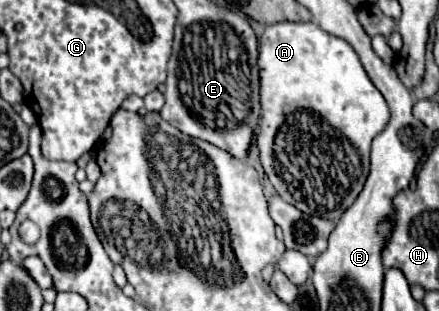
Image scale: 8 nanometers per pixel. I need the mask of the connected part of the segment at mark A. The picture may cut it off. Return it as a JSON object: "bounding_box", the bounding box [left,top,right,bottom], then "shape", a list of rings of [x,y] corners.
{"bounding_box":[255,23,389,221],"shape":[[[275,23],[259,39],[259,101],[261,119],[255,129],[259,161],[275,191],[305,215],[339,221],[353,205],[369,175],[369,149],[375,135],[389,123],[389,107],[377,87],[367,79],[353,47],[319,29],[315,23]]]}

